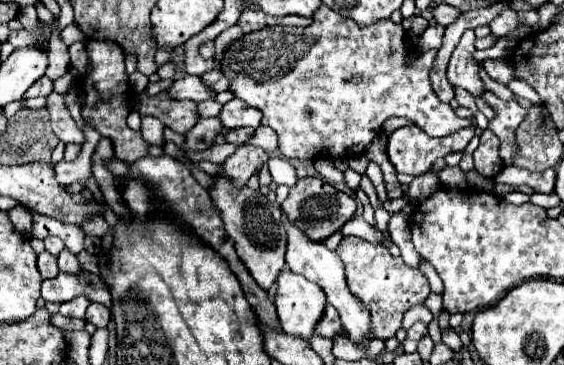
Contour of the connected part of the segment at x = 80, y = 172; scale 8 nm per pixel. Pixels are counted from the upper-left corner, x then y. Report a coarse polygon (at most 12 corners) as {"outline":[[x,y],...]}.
{"outline":[[84,124],[86,144],[74,162],[54,166],[60,184],[85,182],[92,176],[92,154],[100,132]]}

